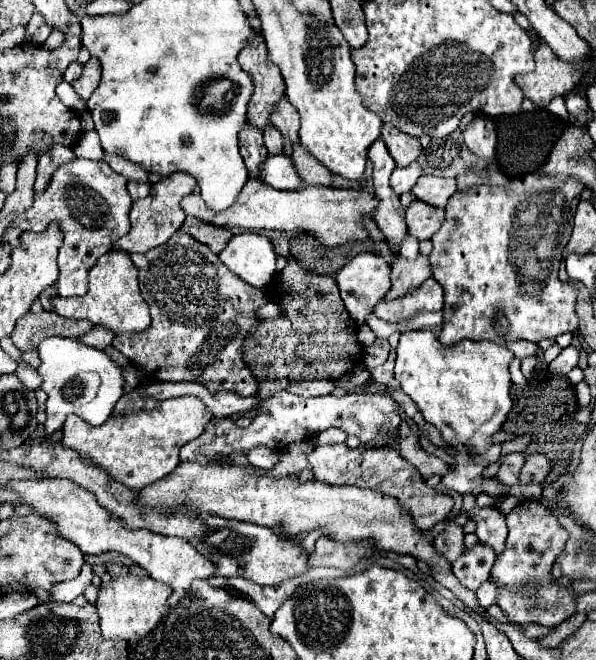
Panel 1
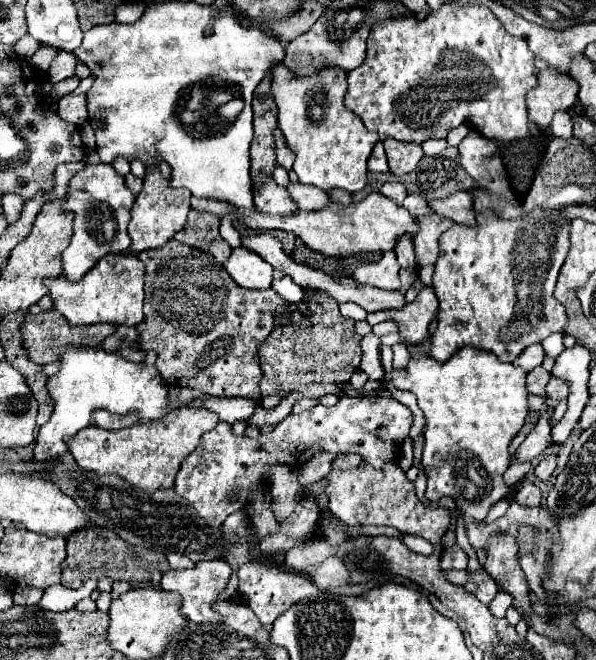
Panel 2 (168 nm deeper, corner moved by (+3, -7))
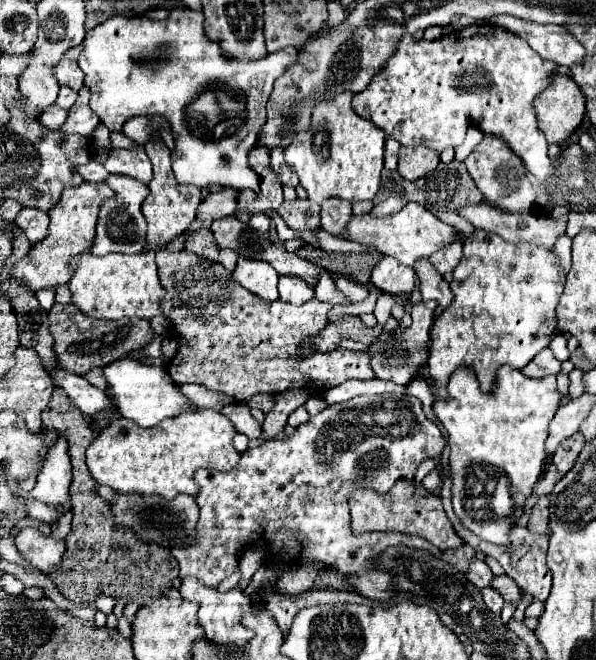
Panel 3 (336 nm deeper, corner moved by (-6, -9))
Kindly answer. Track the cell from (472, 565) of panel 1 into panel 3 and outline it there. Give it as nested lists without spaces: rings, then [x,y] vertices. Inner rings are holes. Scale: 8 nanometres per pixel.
[[[486,588],[486,590],[482,590],[482,598],[484,598],[484,602],[486,602],[486,606],[488,606],[490,612],[500,614],[504,600],[502,600],[502,596],[500,596],[494,588]]]

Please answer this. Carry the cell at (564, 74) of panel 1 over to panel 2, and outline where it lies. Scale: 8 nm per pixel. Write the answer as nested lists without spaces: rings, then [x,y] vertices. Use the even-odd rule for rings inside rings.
[[[555,68],[541,70],[537,78],[537,88],[527,94],[529,120],[539,128],[549,128],[555,112],[569,110],[575,104],[579,84],[571,76],[561,76]]]

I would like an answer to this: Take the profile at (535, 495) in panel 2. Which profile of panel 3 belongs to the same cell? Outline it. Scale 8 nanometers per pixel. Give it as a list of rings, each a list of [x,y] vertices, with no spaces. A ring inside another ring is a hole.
[[[540,496],[538,504],[530,512],[530,530],[536,534],[548,532],[548,496]]]

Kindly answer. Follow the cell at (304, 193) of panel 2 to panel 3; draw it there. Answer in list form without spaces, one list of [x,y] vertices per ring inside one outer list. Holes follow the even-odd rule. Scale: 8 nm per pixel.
[[[328,198],[326,202],[322,202],[322,212],[320,212],[322,224],[320,226],[332,236],[340,236],[350,216],[352,216],[350,202],[342,202],[340,198]]]

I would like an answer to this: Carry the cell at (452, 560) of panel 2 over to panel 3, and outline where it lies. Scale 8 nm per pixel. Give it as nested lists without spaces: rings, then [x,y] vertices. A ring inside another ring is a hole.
[[[472,558],[472,560],[470,560],[470,564],[468,564],[466,578],[468,578],[474,586],[478,586],[478,588],[486,588],[486,586],[490,586],[490,580],[492,580],[494,576],[492,576],[490,568],[488,568],[482,560]]]

